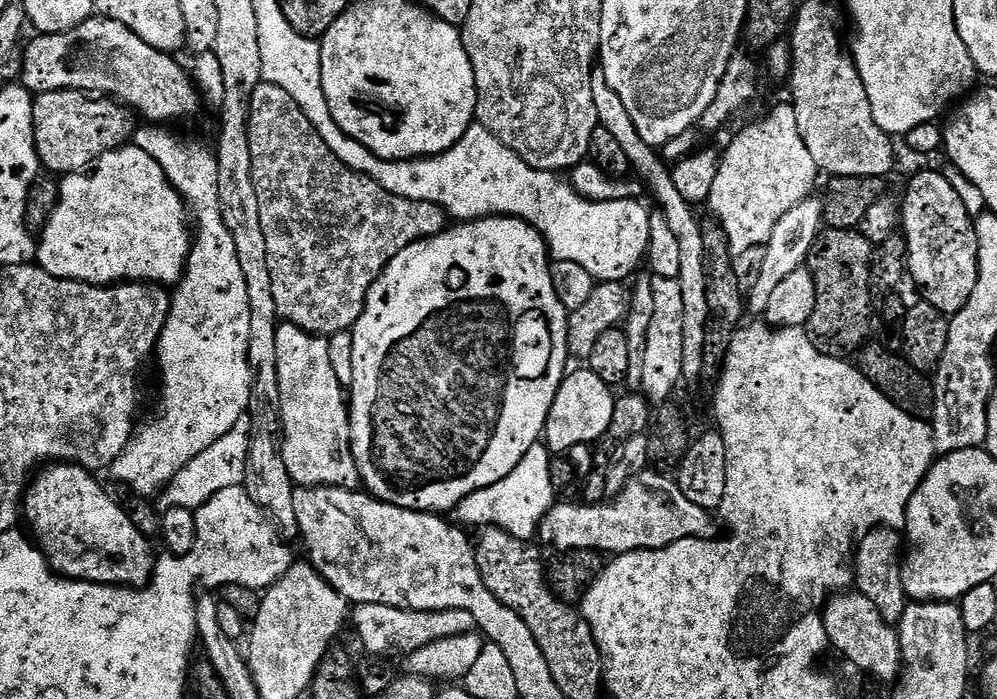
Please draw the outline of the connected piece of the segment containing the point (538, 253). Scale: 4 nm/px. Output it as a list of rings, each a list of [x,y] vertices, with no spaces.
[[[486,216],[483,220],[460,222],[452,227],[431,236],[429,240],[414,242],[396,255],[370,286],[362,314],[350,329],[352,379],[350,407],[346,412],[346,436],[352,439],[352,460],[356,463],[361,482],[365,484],[361,485],[383,504],[433,514],[451,513],[462,498],[506,478],[506,474],[510,474],[541,439],[548,411],[562,379],[562,372],[552,368],[552,351],[556,348],[552,324],[560,329],[566,324],[549,282],[550,260],[538,229],[531,228],[525,220],[518,220],[515,216]]]

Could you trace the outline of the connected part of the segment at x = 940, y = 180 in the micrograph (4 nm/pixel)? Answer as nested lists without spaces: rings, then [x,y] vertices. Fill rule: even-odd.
[[[943,171],[920,172],[908,184],[904,192],[904,204],[899,205],[898,220],[902,225],[902,244],[906,249],[906,272],[912,275],[914,283],[920,287],[923,299],[945,317],[951,318],[964,309],[976,281],[976,252],[974,220],[962,204],[962,198],[950,186]]]

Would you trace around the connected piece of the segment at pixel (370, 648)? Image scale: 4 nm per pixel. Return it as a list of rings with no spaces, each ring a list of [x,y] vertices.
[[[357,604],[351,612],[350,624],[356,627],[356,636],[361,646],[368,651],[365,653],[376,658],[388,658],[384,656],[392,656],[395,652],[407,654],[430,642],[459,636],[462,631],[462,616],[459,612],[411,612],[381,604]]]

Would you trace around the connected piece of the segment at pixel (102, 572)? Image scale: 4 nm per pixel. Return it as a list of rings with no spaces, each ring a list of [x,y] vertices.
[[[56,462],[40,471],[35,473],[25,491],[22,516],[25,521],[28,519],[33,532],[31,535],[48,561],[48,567],[53,573],[70,580],[83,580],[90,584],[135,585],[138,533],[133,517],[128,517],[104,493],[103,486],[87,468]]]

